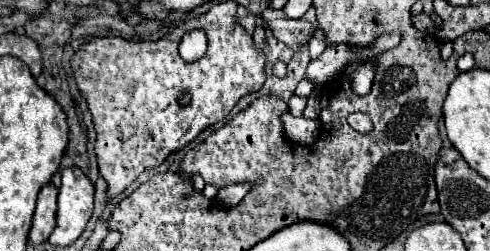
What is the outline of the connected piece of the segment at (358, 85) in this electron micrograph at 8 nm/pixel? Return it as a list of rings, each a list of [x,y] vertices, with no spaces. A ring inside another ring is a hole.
[[[372,60],[364,62],[356,70],[350,70],[350,84],[352,84],[354,94],[364,96],[370,92],[372,82],[374,82],[374,72],[376,72],[376,62],[372,62]]]

